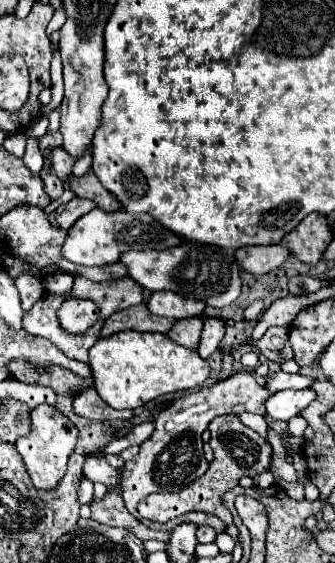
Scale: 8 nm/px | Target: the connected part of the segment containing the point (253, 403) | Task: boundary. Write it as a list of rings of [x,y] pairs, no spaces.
[[[241,372],[209,388],[173,400],[171,406],[157,416],[155,434],[141,444],[139,454],[133,460],[129,460],[121,472],[123,500],[127,510],[148,527],[161,530],[161,523],[147,520],[137,512],[137,504],[143,498],[147,498],[151,492],[167,490],[167,486],[175,484],[175,480],[193,480],[193,474],[205,474],[209,462],[203,456],[201,434],[209,426],[209,422],[221,414],[229,414],[231,410],[237,410],[237,414],[251,412],[251,414],[265,416],[267,398],[269,398],[269,390],[257,384],[251,374]]]

